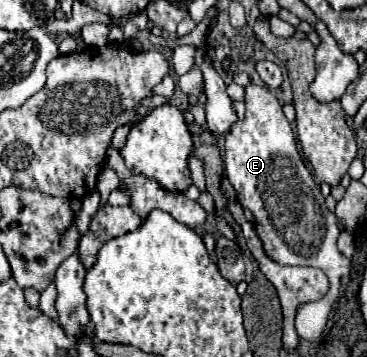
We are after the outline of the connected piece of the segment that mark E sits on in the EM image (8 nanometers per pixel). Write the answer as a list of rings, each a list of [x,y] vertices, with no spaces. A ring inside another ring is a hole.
[[[244,87],[246,115],[238,119],[226,133],[224,161],[226,179],[234,187],[238,201],[254,215],[254,229],[264,245],[264,251],[278,265],[316,267],[328,273],[330,291],[314,301],[300,305],[296,313],[296,331],[300,339],[318,339],[326,327],[328,313],[340,291],[340,277],[350,273],[350,259],[336,249],[336,239],[342,233],[340,219],[326,207],[326,197],[314,183],[304,165],[292,127],[282,113],[282,105],[268,87]],[[320,239],[320,243],[318,243]]]

